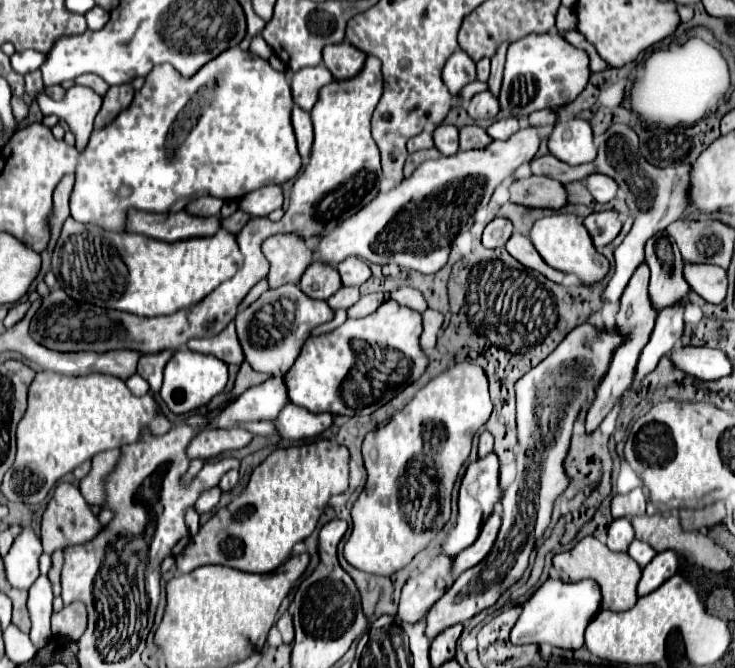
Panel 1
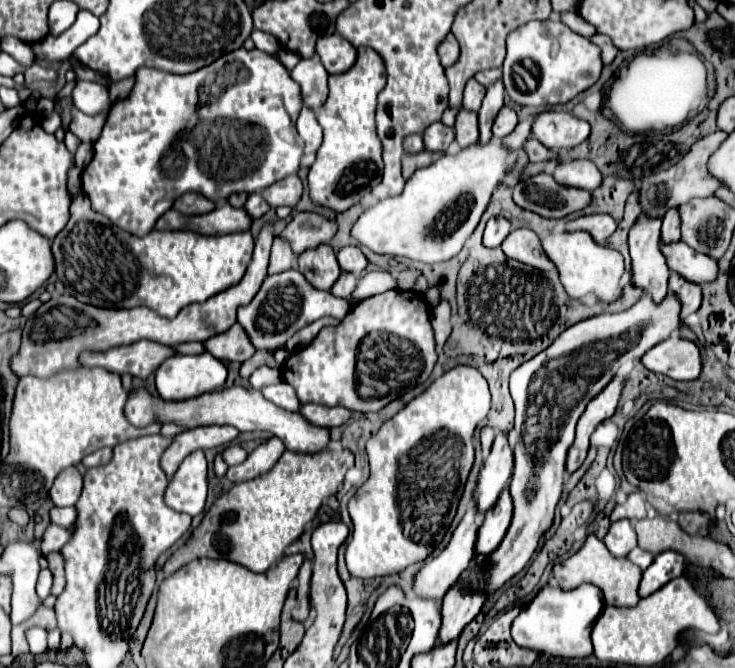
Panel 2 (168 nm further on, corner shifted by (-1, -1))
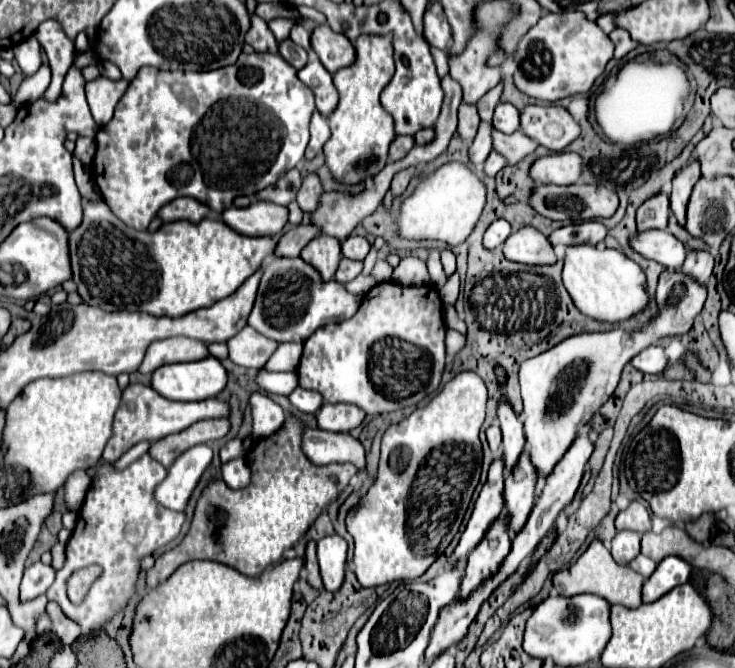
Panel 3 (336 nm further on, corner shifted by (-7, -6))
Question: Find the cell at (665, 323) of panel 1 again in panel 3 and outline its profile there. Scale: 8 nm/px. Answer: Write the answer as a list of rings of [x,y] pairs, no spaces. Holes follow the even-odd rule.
[[[688,249],[688,261],[684,261],[682,271],[692,275],[700,283],[706,283],[708,277],[712,275],[712,267],[714,267],[714,257],[708,251]]]

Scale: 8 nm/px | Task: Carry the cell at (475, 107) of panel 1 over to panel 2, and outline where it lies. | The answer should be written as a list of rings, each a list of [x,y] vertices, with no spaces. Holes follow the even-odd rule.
[[[470,78],[464,88],[464,100],[462,100],[464,110],[478,112],[478,108],[482,106],[482,100],[484,100],[484,92],[486,92],[486,88],[482,84],[478,84],[474,78]]]

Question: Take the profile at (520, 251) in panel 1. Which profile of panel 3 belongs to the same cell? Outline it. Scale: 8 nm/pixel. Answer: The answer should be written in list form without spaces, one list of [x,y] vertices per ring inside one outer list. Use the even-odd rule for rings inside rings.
[[[522,227],[504,241],[504,257],[528,265],[552,265],[556,261],[548,237],[532,227]]]

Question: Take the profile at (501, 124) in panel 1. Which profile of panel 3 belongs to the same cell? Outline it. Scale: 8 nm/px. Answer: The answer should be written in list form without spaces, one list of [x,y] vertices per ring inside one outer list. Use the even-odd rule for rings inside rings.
[[[498,103],[494,109],[494,127],[502,133],[514,133],[520,125],[520,111],[510,103]]]

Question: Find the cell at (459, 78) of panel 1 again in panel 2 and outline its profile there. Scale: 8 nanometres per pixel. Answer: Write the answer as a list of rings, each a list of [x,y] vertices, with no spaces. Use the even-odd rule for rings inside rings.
[[[454,34],[446,36],[446,40],[438,48],[438,54],[440,54],[440,62],[442,62],[444,68],[450,68],[450,64],[456,64],[456,60],[460,56],[460,48],[458,48]]]

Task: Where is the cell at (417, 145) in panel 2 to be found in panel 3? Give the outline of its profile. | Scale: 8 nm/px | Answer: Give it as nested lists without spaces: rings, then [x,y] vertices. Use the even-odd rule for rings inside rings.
[[[396,135],[396,139],[392,141],[392,145],[388,149],[388,157],[394,161],[402,159],[412,147],[414,147],[414,139],[410,135]]]

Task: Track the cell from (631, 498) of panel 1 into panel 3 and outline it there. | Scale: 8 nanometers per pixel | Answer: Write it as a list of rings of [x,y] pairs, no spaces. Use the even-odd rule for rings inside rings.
[[[632,501],[628,505],[628,509],[620,511],[618,517],[616,517],[616,531],[624,531],[624,529],[630,529],[630,531],[636,531],[636,533],[646,533],[650,531],[650,515],[646,511],[646,507],[638,501]]]

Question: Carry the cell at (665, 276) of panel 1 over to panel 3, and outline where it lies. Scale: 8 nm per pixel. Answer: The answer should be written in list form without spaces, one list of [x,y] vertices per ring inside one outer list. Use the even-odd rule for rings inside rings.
[[[696,159],[688,161],[672,179],[670,207],[682,227],[684,227],[684,219],[686,219],[686,205],[690,199],[690,191],[698,179],[700,179],[700,161],[696,161]]]

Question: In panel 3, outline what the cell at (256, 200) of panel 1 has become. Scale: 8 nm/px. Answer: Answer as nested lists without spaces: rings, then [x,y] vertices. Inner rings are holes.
[[[312,173],[312,175],[304,177],[296,201],[298,201],[298,205],[300,205],[306,213],[312,213],[312,211],[316,211],[316,205],[320,205],[322,193],[324,193],[324,189],[322,189],[320,177],[318,177],[316,173]]]

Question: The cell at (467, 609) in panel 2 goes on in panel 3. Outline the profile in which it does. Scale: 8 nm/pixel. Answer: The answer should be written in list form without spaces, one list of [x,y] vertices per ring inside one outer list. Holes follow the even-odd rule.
[[[498,517],[492,521],[492,529],[488,529],[488,537],[472,549],[468,555],[468,565],[466,565],[466,575],[462,579],[460,587],[460,597],[466,599],[482,581],[486,581],[494,571],[498,571],[500,563],[510,551],[510,533],[508,533],[508,521],[506,517]]]

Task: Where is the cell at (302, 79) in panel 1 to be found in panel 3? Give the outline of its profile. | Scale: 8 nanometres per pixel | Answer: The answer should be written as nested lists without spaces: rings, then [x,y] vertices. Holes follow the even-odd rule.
[[[312,57],[306,67],[302,67],[298,71],[298,77],[302,83],[306,83],[314,95],[316,95],[316,109],[328,117],[336,105],[338,105],[338,91],[332,83],[332,75],[324,69],[324,65],[320,63],[318,57]]]

